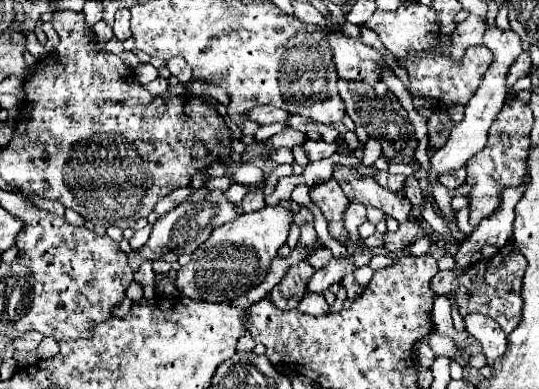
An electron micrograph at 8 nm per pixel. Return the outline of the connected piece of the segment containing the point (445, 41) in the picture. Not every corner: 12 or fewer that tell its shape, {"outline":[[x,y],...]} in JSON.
{"outline":[[452,41],[398,59],[410,93],[432,105],[466,105],[494,53],[468,47],[460,61]]}

